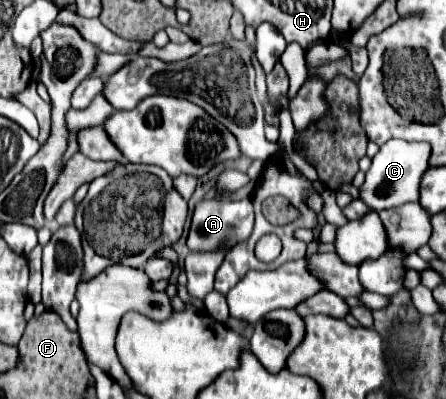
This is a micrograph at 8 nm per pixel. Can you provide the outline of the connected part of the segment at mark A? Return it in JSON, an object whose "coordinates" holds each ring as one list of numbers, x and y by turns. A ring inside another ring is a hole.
{"coordinates":[[216,200,198,202,196,208,194,208,194,214,192,214,192,224,190,224,190,232,188,232,188,248,196,250,196,252,198,250,200,252,216,250,220,246,232,248,236,242,250,236,252,224,254,224,254,210,252,210,250,200,240,200,240,202,216,202]]}

